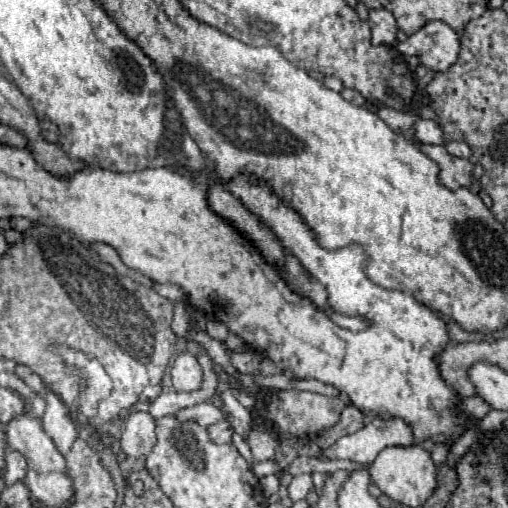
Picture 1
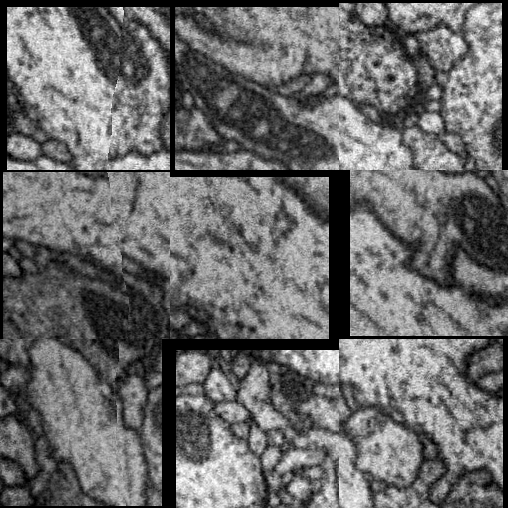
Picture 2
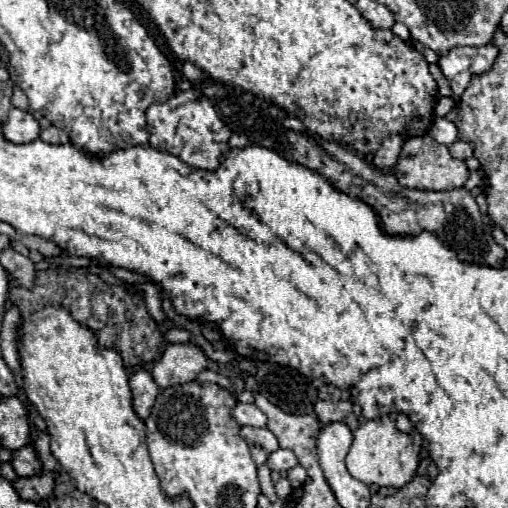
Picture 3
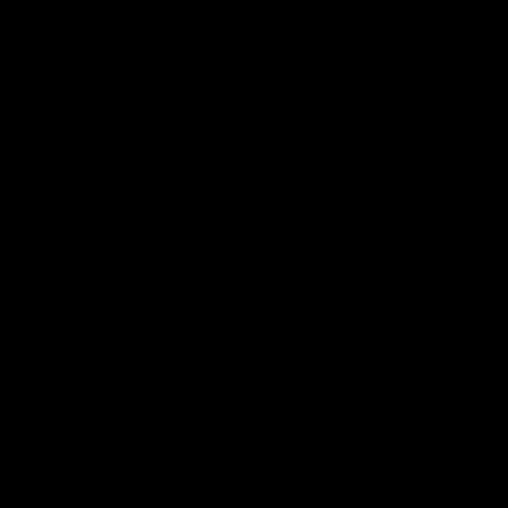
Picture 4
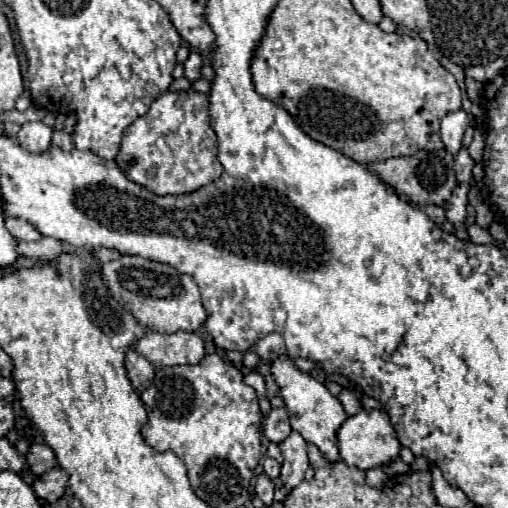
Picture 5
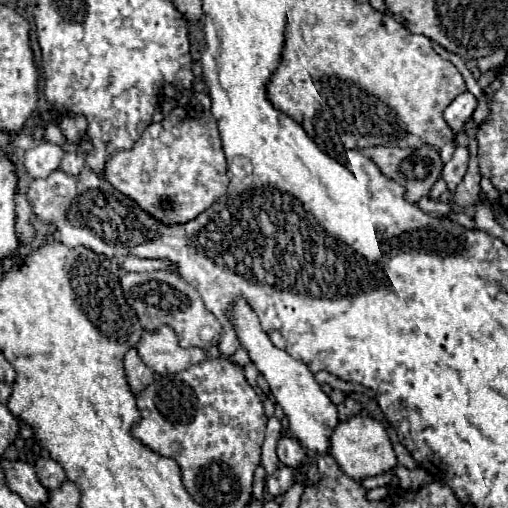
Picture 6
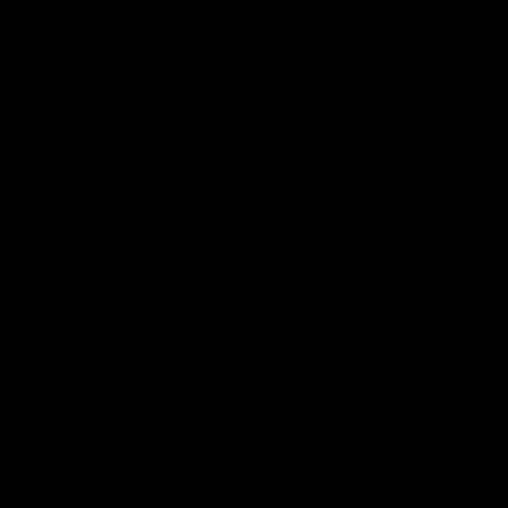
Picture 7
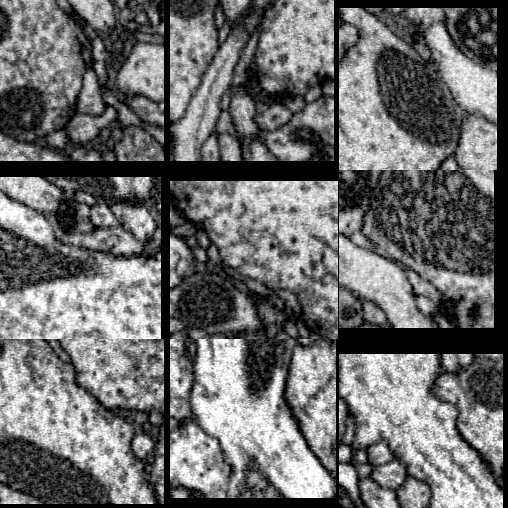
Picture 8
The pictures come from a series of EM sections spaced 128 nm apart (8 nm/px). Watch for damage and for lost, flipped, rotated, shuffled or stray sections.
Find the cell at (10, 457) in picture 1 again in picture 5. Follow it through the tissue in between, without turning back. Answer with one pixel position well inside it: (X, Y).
(41, 459)

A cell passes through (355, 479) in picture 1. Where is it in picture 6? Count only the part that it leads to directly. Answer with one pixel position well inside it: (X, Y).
(312, 416)

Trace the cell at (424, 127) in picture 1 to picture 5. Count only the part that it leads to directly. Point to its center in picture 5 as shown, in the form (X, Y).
(452, 127)

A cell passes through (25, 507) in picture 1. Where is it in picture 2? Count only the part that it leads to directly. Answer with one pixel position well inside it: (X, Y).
(16, 501)

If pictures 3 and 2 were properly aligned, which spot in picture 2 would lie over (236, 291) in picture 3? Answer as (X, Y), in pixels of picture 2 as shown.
(225, 286)

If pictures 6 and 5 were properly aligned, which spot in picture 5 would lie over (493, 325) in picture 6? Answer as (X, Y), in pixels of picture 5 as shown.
(498, 339)

